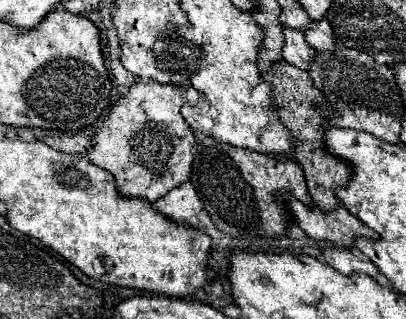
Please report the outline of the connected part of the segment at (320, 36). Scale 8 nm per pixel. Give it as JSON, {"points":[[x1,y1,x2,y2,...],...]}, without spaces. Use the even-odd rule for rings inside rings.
{"points":[[326,19,314,21,312,27,308,31,304,31,304,35,306,35,306,41,316,51,332,51,332,47,336,47,334,31,332,31,332,27,330,27,330,23]]}

